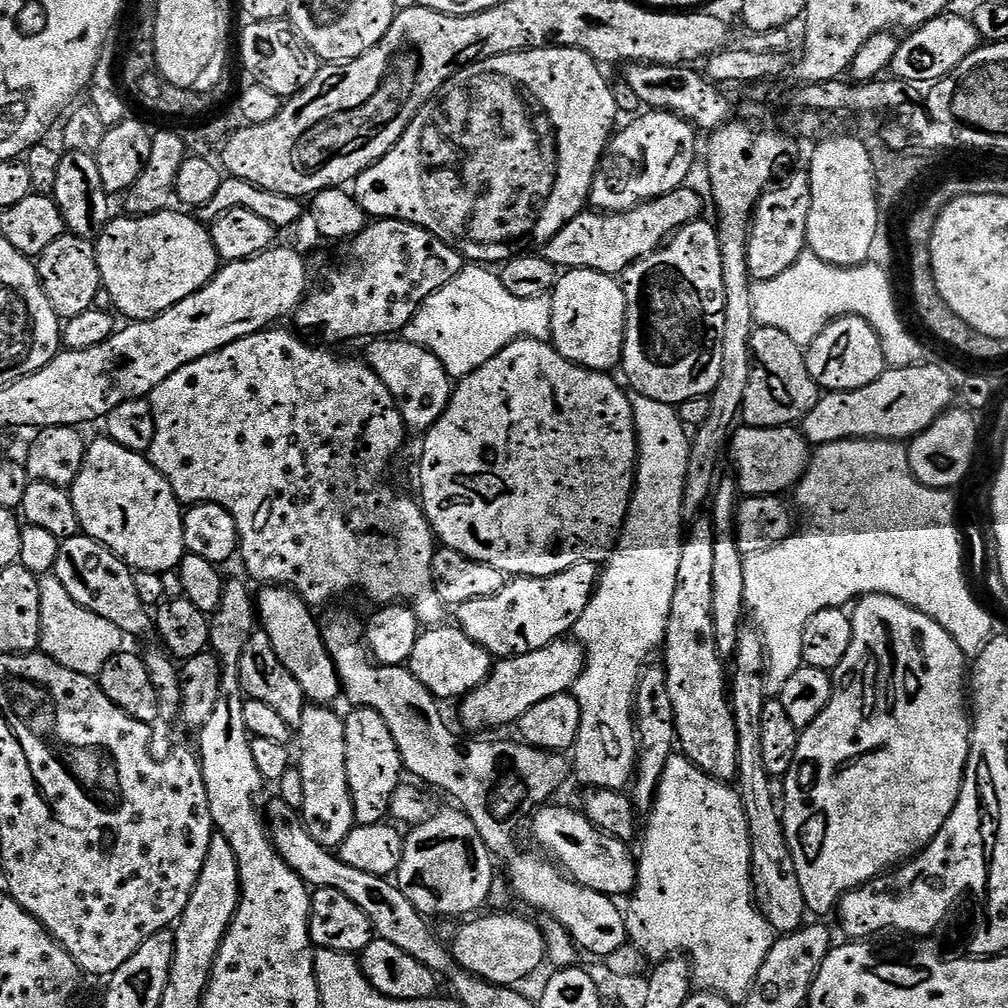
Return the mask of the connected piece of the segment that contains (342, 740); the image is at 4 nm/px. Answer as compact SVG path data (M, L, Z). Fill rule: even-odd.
M306 706L302 710L302 722L294 729L302 790L306 797L302 819L310 838L329 850L339 849L350 830L357 825L350 778L346 776L346 726L344 716L336 710L332 706Z

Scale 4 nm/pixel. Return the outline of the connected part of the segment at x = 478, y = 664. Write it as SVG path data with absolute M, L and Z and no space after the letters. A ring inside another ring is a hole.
M425 627L420 633L418 642L414 642L414 654L410 654L406 667L437 700L456 702L486 682L486 678L492 673L494 658L460 627L448 627Z

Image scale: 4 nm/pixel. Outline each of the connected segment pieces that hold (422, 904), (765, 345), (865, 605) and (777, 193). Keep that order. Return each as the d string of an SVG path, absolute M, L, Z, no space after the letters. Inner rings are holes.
M463 810L455 811L437 811L407 833L404 857L394 877L402 894L406 894L416 909L429 918L468 918L479 913L496 880L496 868L492 865L494 853L478 834L478 826L474 826L472 819Z
M759 326L753 327L750 348L754 363L750 374L750 386L746 386L744 395L743 423L750 428L787 428L799 425L804 416L810 414L810 410L814 410L822 395L820 385L814 382L814 378L810 378L805 349L798 342L794 342L790 334L782 334L782 330Z
M862 596L855 601L854 607L851 609L852 617L852 646L853 649L872 648L872 652L876 656L856 656L850 654L846 658L842 658L840 665L834 670L834 679L832 682L832 697L826 706L826 710L822 710L822 714L818 714L818 718L814 718L814 722L809 728L803 729L800 733L800 741L798 742L798 750L794 754L794 766L790 766L788 775L783 777L784 792L782 788L782 815L784 818L784 837L788 840L790 846L790 854L794 858L794 866L798 874L798 882L802 886L802 898L806 898L806 906L809 913L816 918L828 918L824 916L833 915L834 909L839 905L840 899L847 894L853 892L855 888L860 888L866 882L876 879L878 876L885 875L889 870L895 869L897 866L909 861L917 852L921 852L931 840L938 834L938 830L942 830L942 826L946 822L946 818L950 818L950 814L954 810L954 806L960 797L962 790L962 782L964 781L964 772L968 769L968 755L970 754L970 746L972 745L972 720L970 712L964 709L964 700L966 704L966 668L964 672L964 663L966 657L958 646L958 642L954 642L954 638L950 638L950 634L942 626L938 626L938 622L934 622L934 618L930 618L926 614L922 614L917 608L911 608L906 602L902 602L898 598L890 598L889 596Z
M800 174L793 184L785 188L776 186L765 192L752 218L752 236L748 240L748 273L753 281L778 278L782 270L790 270L790 266L794 266L796 259L806 250L806 222L811 209L812 195L807 175Z

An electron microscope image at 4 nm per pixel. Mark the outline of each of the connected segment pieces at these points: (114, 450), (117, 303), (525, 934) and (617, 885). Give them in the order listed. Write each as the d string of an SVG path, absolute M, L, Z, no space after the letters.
M101 438L87 445L82 470L71 486L74 510L78 510L78 522L83 535L104 544L111 552L118 554L128 563L129 568L137 572L166 573L179 569L184 559L184 512L174 490L162 478L162 474L148 461L147 455L126 450L118 442Z
M174 211L109 219L104 233L95 241L103 291L110 294L112 308L124 315L125 321L149 320L170 310L182 298L202 290L222 267L211 231L192 217L195 215Z
M498 912L494 916L484 915L477 915L461 923L464 925L457 930L456 937L450 940L452 956L458 966L486 982L520 986L527 976L534 975L546 964L548 944L544 941L543 927L524 916L511 916L508 912Z
M544 806L539 809L531 817L532 832L536 835L536 840L544 848L552 851L551 857L567 872L571 879L577 884L581 884L583 888L590 890L598 890L598 894L606 894L613 898L631 897L636 889L637 875L637 857L632 856L632 852L625 841L614 838L610 834L606 834L602 830L598 830L588 821L588 817L583 811L572 808L552 808L553 806Z

